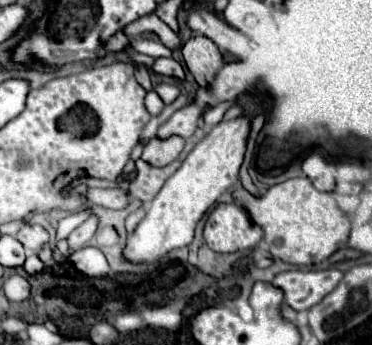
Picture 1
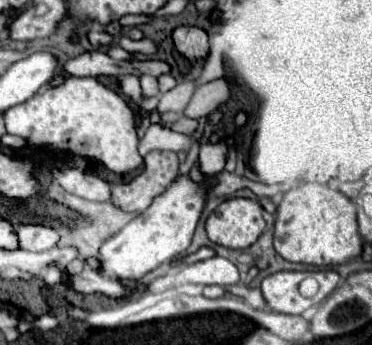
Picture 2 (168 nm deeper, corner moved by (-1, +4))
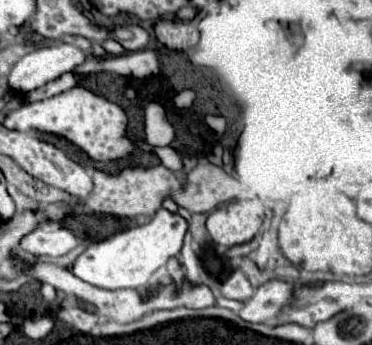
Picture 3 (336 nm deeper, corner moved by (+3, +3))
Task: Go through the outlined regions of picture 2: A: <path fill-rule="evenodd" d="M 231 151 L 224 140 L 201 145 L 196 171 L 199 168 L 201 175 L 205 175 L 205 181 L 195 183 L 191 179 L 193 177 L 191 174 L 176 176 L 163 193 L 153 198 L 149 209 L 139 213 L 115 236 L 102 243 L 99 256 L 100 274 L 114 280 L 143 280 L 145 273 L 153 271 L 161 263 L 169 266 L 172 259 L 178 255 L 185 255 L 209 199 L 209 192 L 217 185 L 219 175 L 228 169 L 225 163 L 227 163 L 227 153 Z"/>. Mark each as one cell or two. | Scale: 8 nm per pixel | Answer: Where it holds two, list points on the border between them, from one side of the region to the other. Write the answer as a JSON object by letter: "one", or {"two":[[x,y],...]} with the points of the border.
{"A":"one"}

